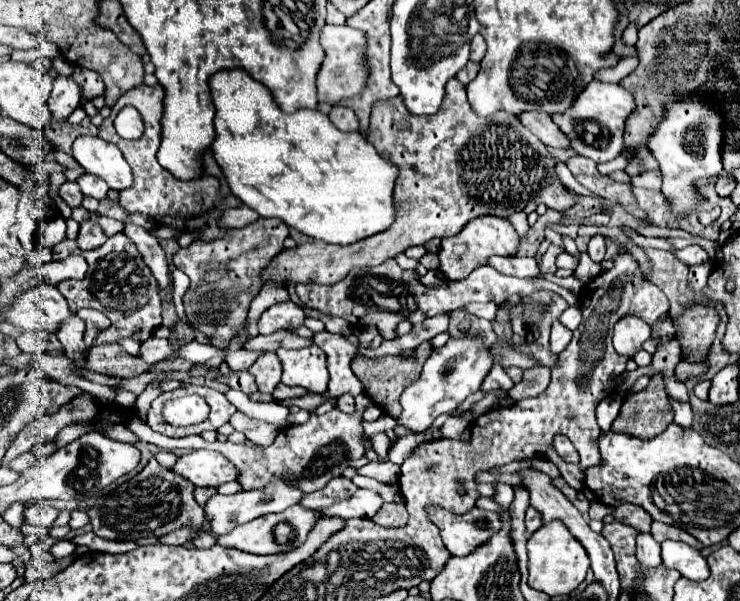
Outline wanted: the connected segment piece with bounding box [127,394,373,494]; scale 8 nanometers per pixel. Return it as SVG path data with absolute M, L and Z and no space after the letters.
M359 394L355 398L355 412L345 414L339 408L333 408L327 414L315 414L311 412L309 420L305 424L299 426L291 426L279 432L279 436L275 438L275 442L271 446L267 446L263 452L253 452L251 446L247 444L233 444L233 442L205 442L201 436L185 436L185 438L165 438L159 434L153 434L153 430L149 430L149 426L141 426L141 422L129 422L129 430L133 434L139 436L139 440L143 442L151 442L159 448L207 448L207 450L215 450L219 454L223 454L225 458L229 458L239 470L241 470L241 486L245 490L259 490L265 488L269 484L271 478L275 476L289 476L295 486L299 486L305 494L309 492L317 492L321 490L329 480L337 478L343 474L343 470L357 458L365 456L367 450L367 440L365 440L365 430L363 429L363 410L367 406L373 406L371 398L367 398L365 394Z

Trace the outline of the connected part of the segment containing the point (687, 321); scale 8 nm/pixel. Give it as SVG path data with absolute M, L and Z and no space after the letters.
M687 304L679 318L673 320L673 326L679 332L683 358L689 362L703 362L715 340L719 314L705 304Z

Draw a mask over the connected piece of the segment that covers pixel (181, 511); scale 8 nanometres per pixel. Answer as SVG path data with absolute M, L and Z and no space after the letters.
M151 458L137 476L117 486L113 492L99 496L87 514L93 532L105 540L137 542L145 536L161 536L169 530L179 530L181 526L197 526L197 530L201 530L205 514L195 502L193 490L195 486L187 478L163 468L155 458Z

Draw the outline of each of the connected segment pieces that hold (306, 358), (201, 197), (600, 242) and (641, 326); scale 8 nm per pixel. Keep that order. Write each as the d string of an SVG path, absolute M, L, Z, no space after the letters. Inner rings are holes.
M309 346L301 350L277 350L283 362L283 384L301 386L311 394L325 394L329 372L327 356L319 346Z
M139 84L131 90L127 90L117 104L111 108L111 116L103 120L103 124L99 126L97 136L113 142L125 156L125 160L129 162L131 170L133 170L133 178L135 184L129 190L123 190L119 196L119 202L125 210L129 212L141 212L141 214L149 214L153 220L161 220L163 226L177 226L179 234L183 232L201 232L205 238L217 238L217 234L223 234L225 230L219 228L217 220L221 216L221 212L229 206L237 206L241 204L241 200L237 196L227 196L227 198L219 198L219 180L215 176L203 176L197 180L177 180L173 178L163 166L159 166L157 162L157 148L161 142L161 114L163 114L163 90L161 86L147 86L147 84ZM125 106L133 106L141 112L141 118L145 122L145 134L139 140L123 140L115 128L113 128L113 118L119 114L121 108Z
M593 236L593 238L591 238L587 254L589 254L589 258L591 258L593 262L597 262L597 264L603 260L603 256L605 256L605 240L603 240L603 236Z
M629 316L617 322L615 334L613 334L613 346L619 354L633 356L641 350L641 344L649 338L651 338L651 328L643 320Z

